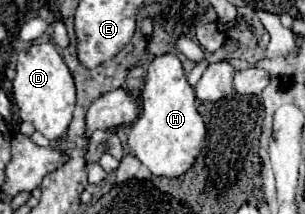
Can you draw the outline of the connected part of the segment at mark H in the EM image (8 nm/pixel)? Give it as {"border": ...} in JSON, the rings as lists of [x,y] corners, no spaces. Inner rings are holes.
{"border":[[[165,53],[161,57],[155,57],[147,69],[147,79],[145,79],[145,87],[141,91],[141,113],[137,117],[137,121],[131,125],[129,131],[129,147],[131,153],[153,173],[153,175],[165,175],[165,177],[177,177],[183,175],[195,161],[195,157],[201,153],[201,149],[205,147],[205,121],[201,117],[201,113],[197,111],[197,97],[195,97],[195,89],[189,85],[185,73],[183,73],[183,65],[179,61],[179,57],[175,53]]]}

